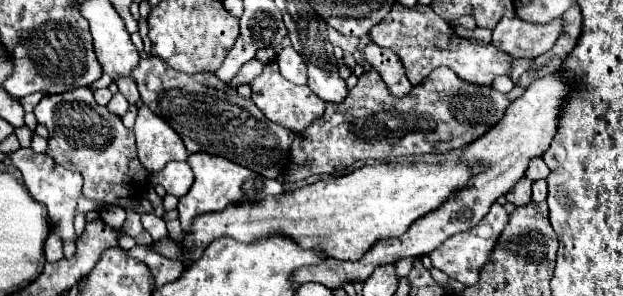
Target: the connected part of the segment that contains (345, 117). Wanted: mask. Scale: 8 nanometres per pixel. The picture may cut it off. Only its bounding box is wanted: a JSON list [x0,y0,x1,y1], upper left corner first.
[286,66,510,182]

